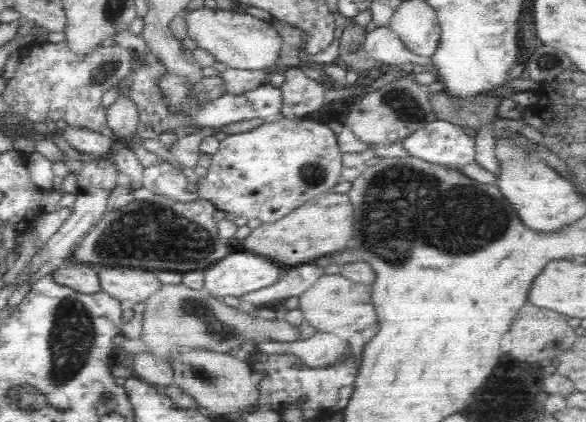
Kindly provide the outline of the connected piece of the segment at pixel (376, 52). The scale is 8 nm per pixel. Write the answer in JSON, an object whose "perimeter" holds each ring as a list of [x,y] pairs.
{"perimeter":[[[379,26],[374,30],[367,31],[363,48],[369,53],[371,58],[388,65],[413,62],[414,65],[428,66],[432,62],[432,58],[411,53],[388,26]]]}

